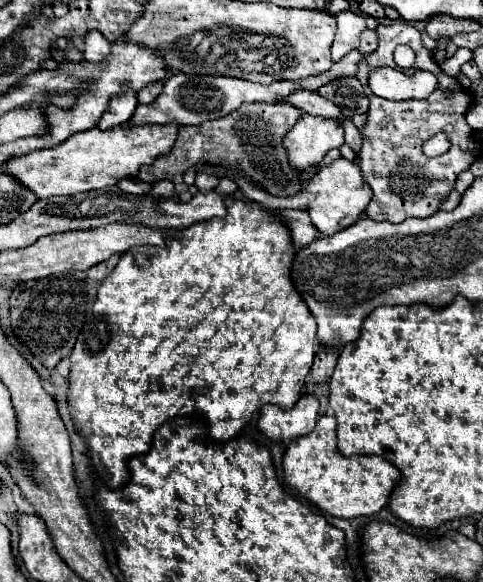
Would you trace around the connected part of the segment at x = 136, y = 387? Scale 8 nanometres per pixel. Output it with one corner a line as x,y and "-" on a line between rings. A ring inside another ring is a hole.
228,198
228,216
226,218
212,218
206,222
192,224
190,228
182,230
184,238
170,238
170,229
166,230
166,246
136,246
130,248
126,254
122,254
120,262
112,270
112,274
102,282
98,290
98,298
92,308
92,320
82,328
82,334
78,336
78,342
70,354
70,374
68,374
68,410
74,420
74,426
84,438
92,466
102,476
104,484
110,490
120,490
130,482
128,472
128,460
138,454
146,454
152,446
154,432
174,418
200,418
206,426
208,440
214,442
226,442
234,438
256,412
262,410
266,404
274,404
282,410
290,410
298,398
304,392
306,378
312,368
312,360
316,356
318,344
316,344
316,322
306,304
296,294
292,280
290,280
290,264
296,254
296,248
290,242
290,234
286,226
274,216
272,212
266,212
256,202
244,204
240,200

